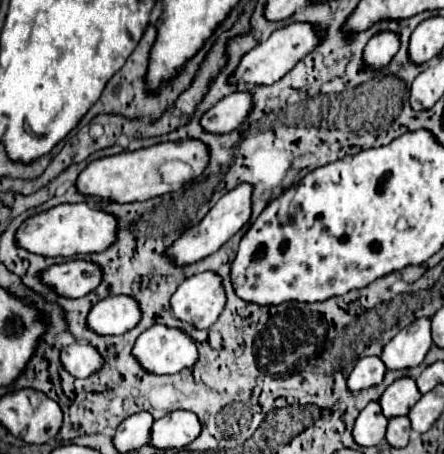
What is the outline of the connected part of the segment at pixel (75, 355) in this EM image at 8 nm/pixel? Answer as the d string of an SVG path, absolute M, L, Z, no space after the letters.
M70 344L62 350L62 364L64 368L76 378L88 378L102 370L104 358L102 354L90 344Z

